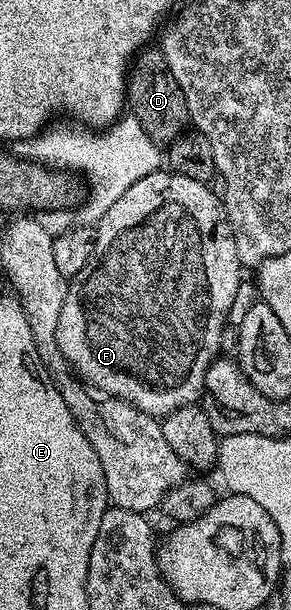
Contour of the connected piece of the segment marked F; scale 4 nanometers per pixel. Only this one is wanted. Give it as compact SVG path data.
M160 170L149 174L145 178L141 178L137 182L133 182L133 186L129 186L129 190L125 190L125 194L121 194L121 198L117 198L117 202L113 202L113 206L109 206L107 213L97 222L97 227L94 229L95 245L93 246L93 254L89 258L89 262L85 262L83 269L76 276L70 277L67 285L67 293L65 294L65 306L61 306L61 318L57 318L57 346L61 346L61 354L65 354L65 358L69 361L71 367L75 369L75 375L92 389L100 388L100 390L95 390L98 390L103 396L113 396L116 400L129 402L137 410L141 410L145 414L156 418L165 417L170 412L186 404L196 403L204 395L203 384L205 382L206 372L209 370L210 364L220 355L219 343L223 340L223 327L226 326L227 315L230 314L231 307L234 306L235 299L239 296L239 271L241 271L241 265L237 258L237 246L233 238L233 230L231 229L231 223L227 217L227 210L223 206L220 193L216 189L214 192L210 188L211 186L210 183L202 180L194 180L193 178L185 178L179 172L172 172L170 170Z

